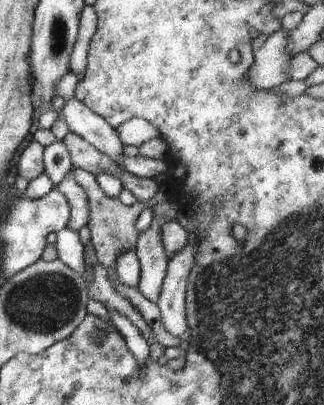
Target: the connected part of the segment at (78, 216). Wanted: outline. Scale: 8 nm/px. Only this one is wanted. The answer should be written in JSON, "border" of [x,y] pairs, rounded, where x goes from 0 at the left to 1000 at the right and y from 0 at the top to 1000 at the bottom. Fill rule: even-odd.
{"border":[[[222,422],[173,457],[173,467],[207,486],[219,506],[219,538],[201,563],[241,573],[253,560],[265,560],[281,538],[272,481],[265,481],[265,472],[241,447],[228,442]]]}

